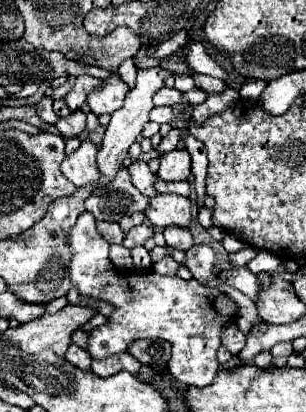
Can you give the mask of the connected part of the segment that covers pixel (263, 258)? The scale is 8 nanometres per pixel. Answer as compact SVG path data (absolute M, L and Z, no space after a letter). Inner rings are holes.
M260 249L258 255L256 255L252 261L246 263L246 269L252 271L254 275L258 275L258 273L262 273L262 271L274 273L274 271L280 267L280 263L282 263L282 261L280 261L280 257L278 257L276 253L270 253L270 251Z

